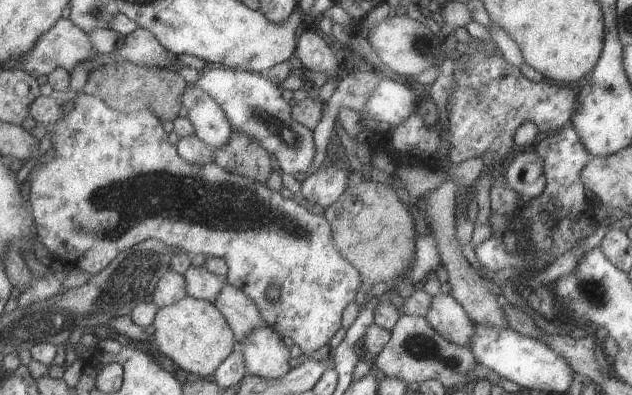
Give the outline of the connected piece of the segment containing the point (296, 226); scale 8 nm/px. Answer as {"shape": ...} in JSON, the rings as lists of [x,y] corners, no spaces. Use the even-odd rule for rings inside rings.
{"shape":[[[82,91],[73,100],[74,108],[65,112],[62,120],[53,125],[46,125],[46,134],[52,136],[52,146],[55,150],[54,158],[40,168],[34,166],[28,174],[30,179],[29,188],[29,209],[35,222],[35,229],[41,244],[52,252],[56,253],[57,259],[64,259],[68,263],[82,269],[86,274],[95,275],[122,250],[134,246],[137,242],[146,239],[156,239],[167,244],[169,247],[189,252],[192,255],[204,254],[206,257],[222,257],[227,266],[225,282],[242,291],[250,300],[254,301],[260,316],[265,324],[277,332],[278,335],[285,335],[292,340],[293,344],[299,346],[304,356],[310,355],[320,346],[328,344],[330,338],[341,326],[341,314],[348,303],[354,302],[354,294],[363,288],[360,273],[348,262],[336,248],[333,242],[331,226],[325,216],[317,215],[307,210],[303,205],[296,203],[293,199],[282,197],[279,192],[268,188],[266,182],[256,182],[247,179],[242,175],[235,175],[220,168],[216,163],[199,165],[182,160],[178,156],[174,144],[170,144],[167,133],[162,129],[159,118],[149,110],[142,109],[132,113],[121,113],[108,107],[101,99],[94,95],[85,95]],[[269,285],[275,285],[279,290],[276,300],[267,297],[266,290]]]}

